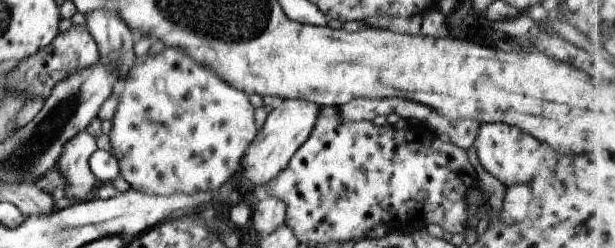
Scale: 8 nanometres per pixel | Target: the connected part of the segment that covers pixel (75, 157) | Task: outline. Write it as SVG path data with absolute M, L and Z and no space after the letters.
M86 130L80 132L65 143L58 160L57 168L66 182L64 196L76 203L99 198L95 187L98 178L89 166L91 155L98 149L95 140Z

